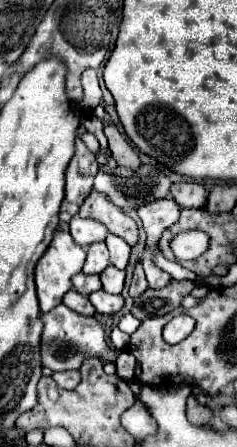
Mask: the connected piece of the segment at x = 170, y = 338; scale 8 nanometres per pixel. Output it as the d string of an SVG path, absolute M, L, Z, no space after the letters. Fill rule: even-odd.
M188 315L174 317L163 328L164 340L169 344L181 342L191 334L195 323L195 320Z

